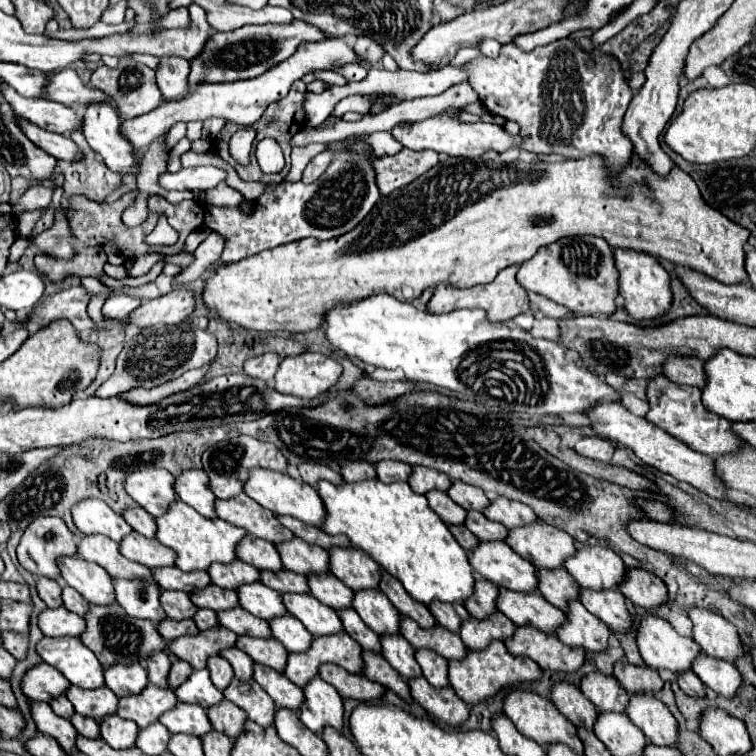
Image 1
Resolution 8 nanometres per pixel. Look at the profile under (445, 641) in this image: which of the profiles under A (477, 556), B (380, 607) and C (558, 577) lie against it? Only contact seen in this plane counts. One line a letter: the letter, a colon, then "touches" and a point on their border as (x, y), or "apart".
A: apart
B: touches (399, 623)
C: apart

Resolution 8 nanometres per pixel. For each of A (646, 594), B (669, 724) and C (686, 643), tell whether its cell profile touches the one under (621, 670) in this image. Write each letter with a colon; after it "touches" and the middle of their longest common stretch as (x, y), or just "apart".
A: apart
B: touches (641, 692)
C: touches (651, 666)

